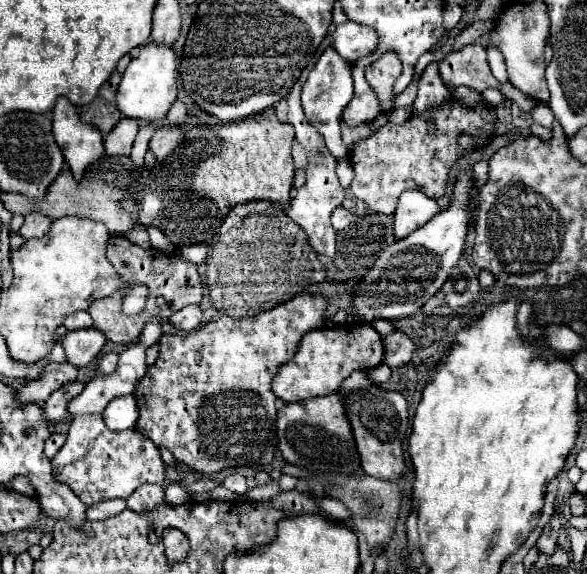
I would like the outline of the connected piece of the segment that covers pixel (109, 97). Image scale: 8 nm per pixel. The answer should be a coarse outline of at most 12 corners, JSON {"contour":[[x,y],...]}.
{"contour":[[113,72],[81,120],[107,136],[121,120],[115,104],[121,74]]}

